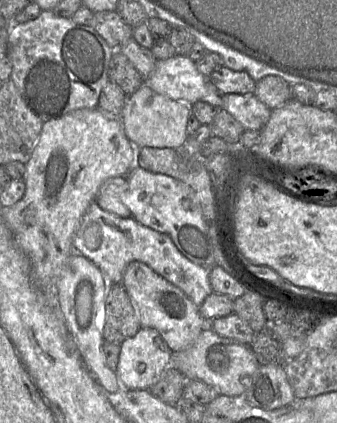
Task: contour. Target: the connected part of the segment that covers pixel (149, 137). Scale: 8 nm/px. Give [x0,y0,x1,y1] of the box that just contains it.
[121,83,191,147]

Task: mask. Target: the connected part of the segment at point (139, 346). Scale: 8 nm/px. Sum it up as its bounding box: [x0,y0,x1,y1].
[116,327,173,389]

